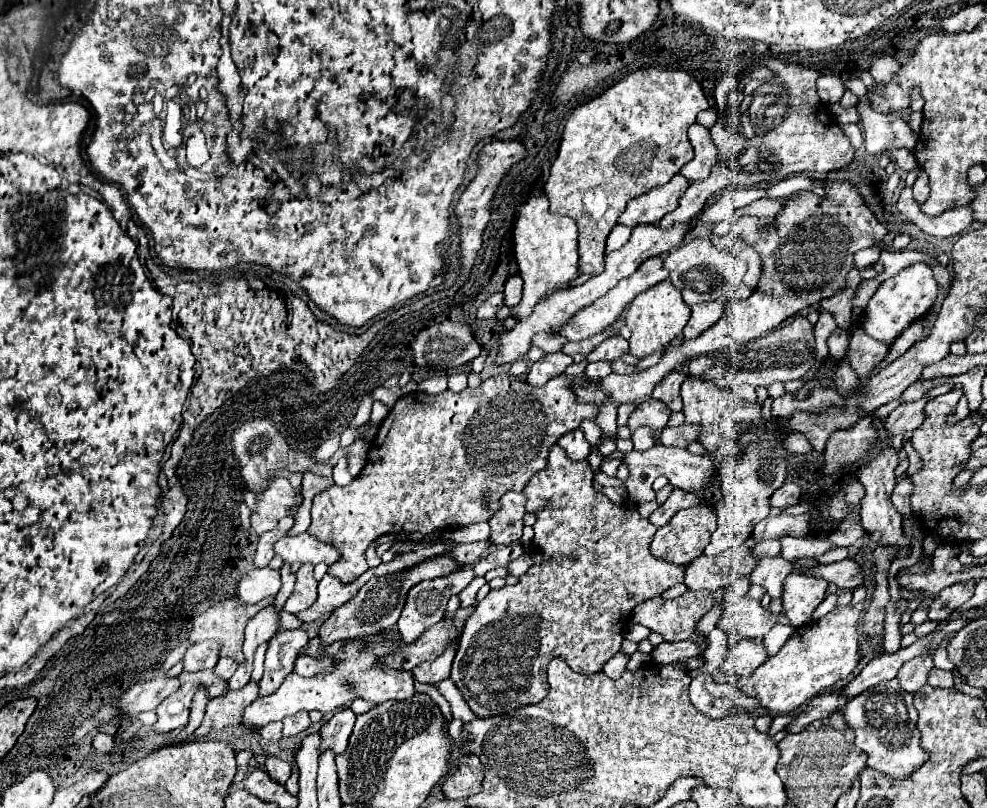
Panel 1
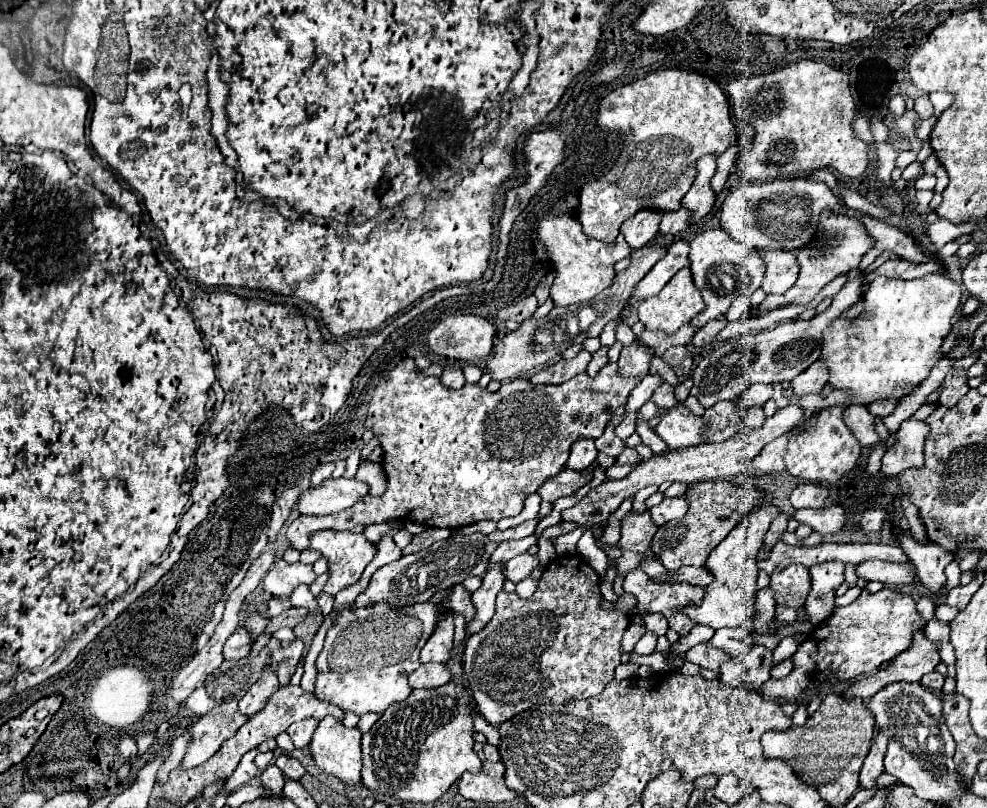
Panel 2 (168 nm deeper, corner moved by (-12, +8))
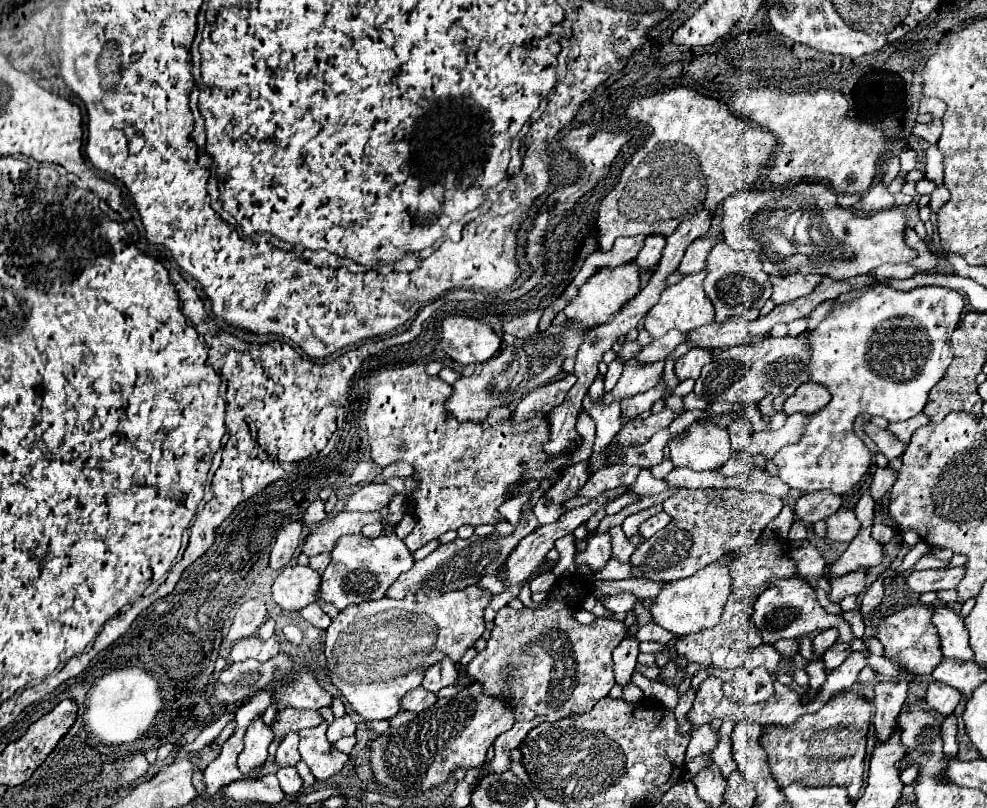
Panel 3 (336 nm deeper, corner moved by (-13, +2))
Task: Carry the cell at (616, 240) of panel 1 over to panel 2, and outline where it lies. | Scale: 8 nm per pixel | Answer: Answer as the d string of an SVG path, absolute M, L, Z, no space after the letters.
M551 210L549 214L543 214L537 222L537 240L543 244L545 254L555 272L549 292L549 298L555 302L555 306L569 306L591 300L597 292L611 284L615 276L613 264L631 254L631 248L623 234L620 233L612 245L603 244L599 240L589 240L581 230L579 220L575 220L575 216L569 212Z

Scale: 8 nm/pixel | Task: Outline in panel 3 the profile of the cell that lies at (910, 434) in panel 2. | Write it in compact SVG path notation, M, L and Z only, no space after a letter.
M878 468L876 474L874 474L874 480L872 480L872 486L870 486L870 496L874 500L880 500L892 488L892 482L896 482L896 474L898 472L892 472L892 470L886 470L886 468Z

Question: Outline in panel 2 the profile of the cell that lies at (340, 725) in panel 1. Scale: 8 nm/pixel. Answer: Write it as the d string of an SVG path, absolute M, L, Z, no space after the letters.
M325 716L319 722L319 726L317 726L317 730L311 738L309 750L315 758L315 764L323 772L329 772L329 774L337 776L341 782L345 782L349 786L361 786L363 760L361 760L361 730L357 726L355 728L345 728L337 718Z

